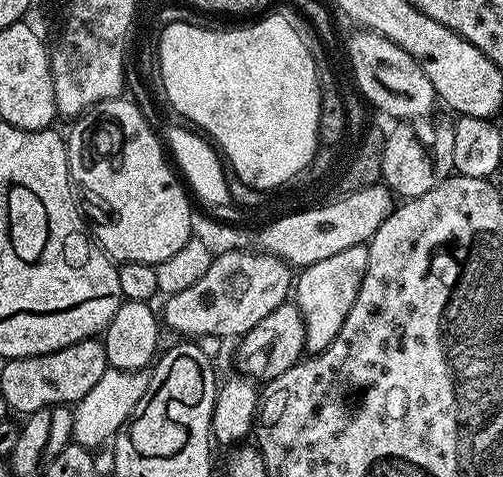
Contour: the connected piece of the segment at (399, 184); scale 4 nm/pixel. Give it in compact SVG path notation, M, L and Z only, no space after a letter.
M400 123L395 126L393 133L389 132L384 138L384 150L382 151L382 171L380 176L383 184L392 190L397 198L407 199L426 195L438 183L442 183L452 169L452 148L454 147L454 135L451 128L440 129L432 137L432 157L428 149L416 138L416 133L411 124Z

